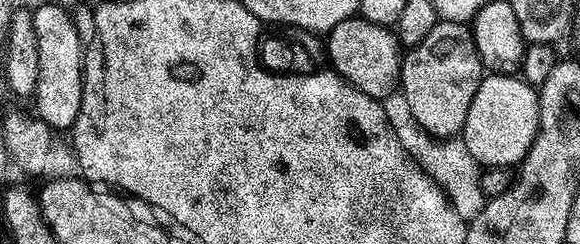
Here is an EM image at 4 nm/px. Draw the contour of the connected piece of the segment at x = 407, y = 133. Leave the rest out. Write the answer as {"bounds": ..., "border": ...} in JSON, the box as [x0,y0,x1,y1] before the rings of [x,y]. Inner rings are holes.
{"bounds":[380,89,487,222],"border":[[[400,89],[393,91],[380,102],[389,127],[415,166],[421,168],[438,187],[441,187],[450,204],[463,220],[469,222],[474,219],[482,210],[487,197],[480,189],[481,164],[476,161],[472,153],[468,152],[467,143],[460,137],[438,140],[433,135],[429,135],[412,116],[412,109],[409,108],[408,101],[405,100]]]}

